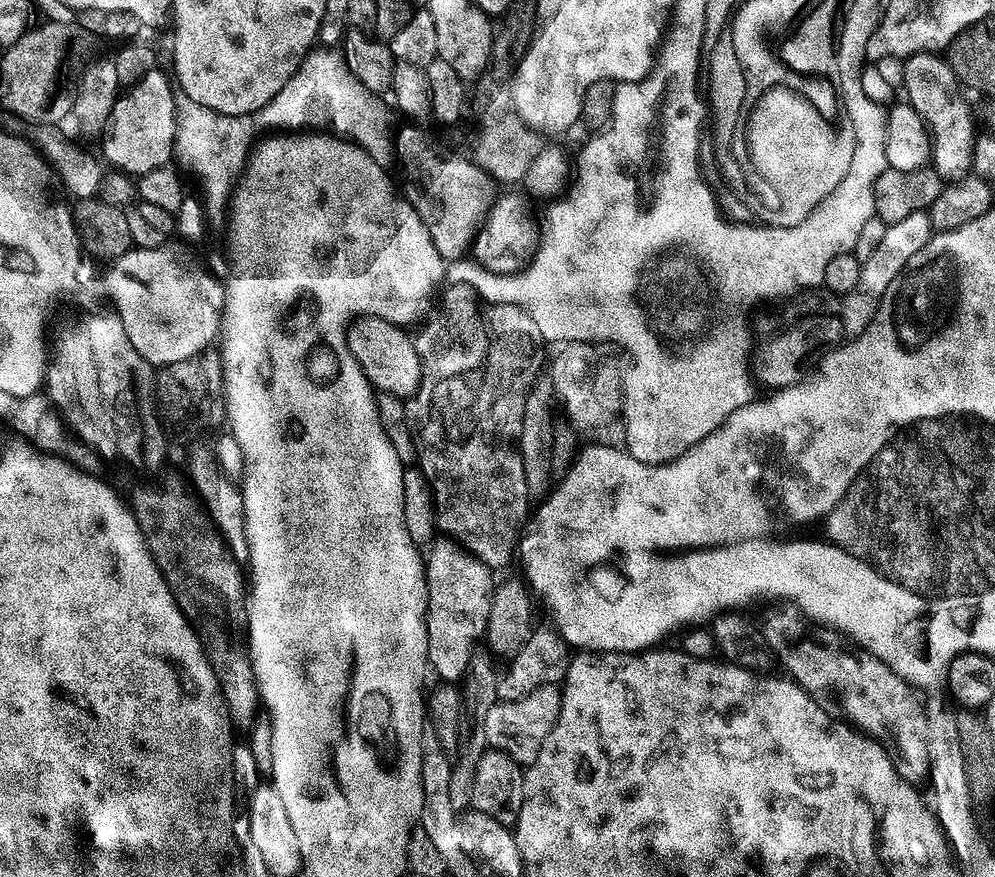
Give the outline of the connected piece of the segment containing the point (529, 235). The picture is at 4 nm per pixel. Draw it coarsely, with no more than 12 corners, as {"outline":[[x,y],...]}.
{"outline":[[525,191],[497,195],[475,261],[498,278],[524,271],[540,226]]}

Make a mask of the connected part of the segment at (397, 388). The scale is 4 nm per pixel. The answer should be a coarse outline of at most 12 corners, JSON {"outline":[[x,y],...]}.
{"outline":[[357,315],[348,352],[373,389],[411,397],[420,355],[411,335]]}

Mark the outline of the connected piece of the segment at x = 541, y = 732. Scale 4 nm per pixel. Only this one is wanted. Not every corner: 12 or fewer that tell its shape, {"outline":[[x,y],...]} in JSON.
{"outline":[[538,686],[484,715],[488,748],[530,766],[560,713]]}

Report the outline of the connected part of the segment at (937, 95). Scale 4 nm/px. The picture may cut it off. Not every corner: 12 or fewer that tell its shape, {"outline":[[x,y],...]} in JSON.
{"outline":[[943,55],[902,64],[903,99],[945,181],[972,167],[972,116]]}

